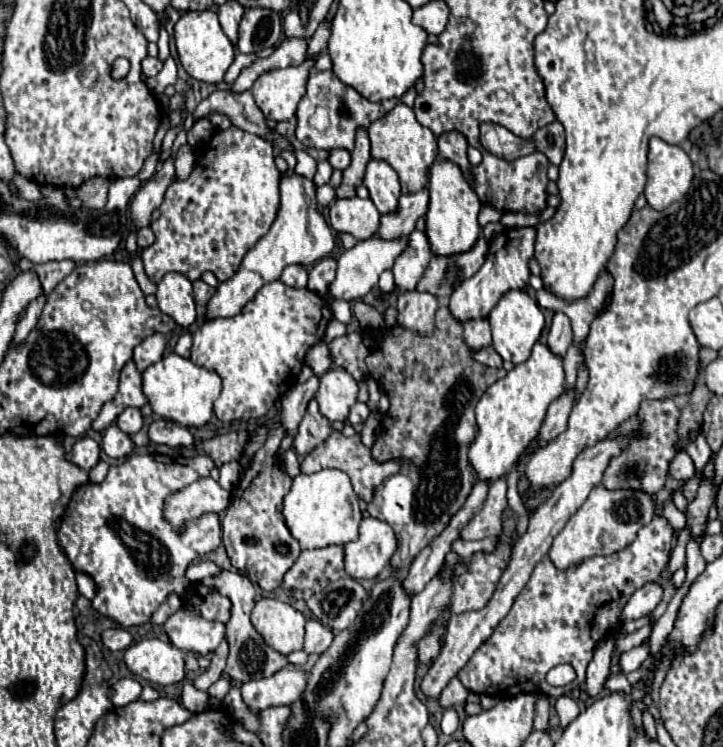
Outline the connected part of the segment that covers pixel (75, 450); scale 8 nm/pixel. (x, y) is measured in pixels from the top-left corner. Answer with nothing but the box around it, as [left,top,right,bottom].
[72,436,100,472]

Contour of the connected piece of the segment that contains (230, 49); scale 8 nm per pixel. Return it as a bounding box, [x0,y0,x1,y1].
[174,10,234,84]

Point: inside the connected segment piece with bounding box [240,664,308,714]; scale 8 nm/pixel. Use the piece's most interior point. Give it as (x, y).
(285, 687)

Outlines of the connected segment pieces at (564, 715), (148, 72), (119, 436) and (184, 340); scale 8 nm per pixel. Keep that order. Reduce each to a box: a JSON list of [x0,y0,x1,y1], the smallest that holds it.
[[558,696,580,728],[142,56,162,76],[102,424,134,460],[174,334,192,358]]

